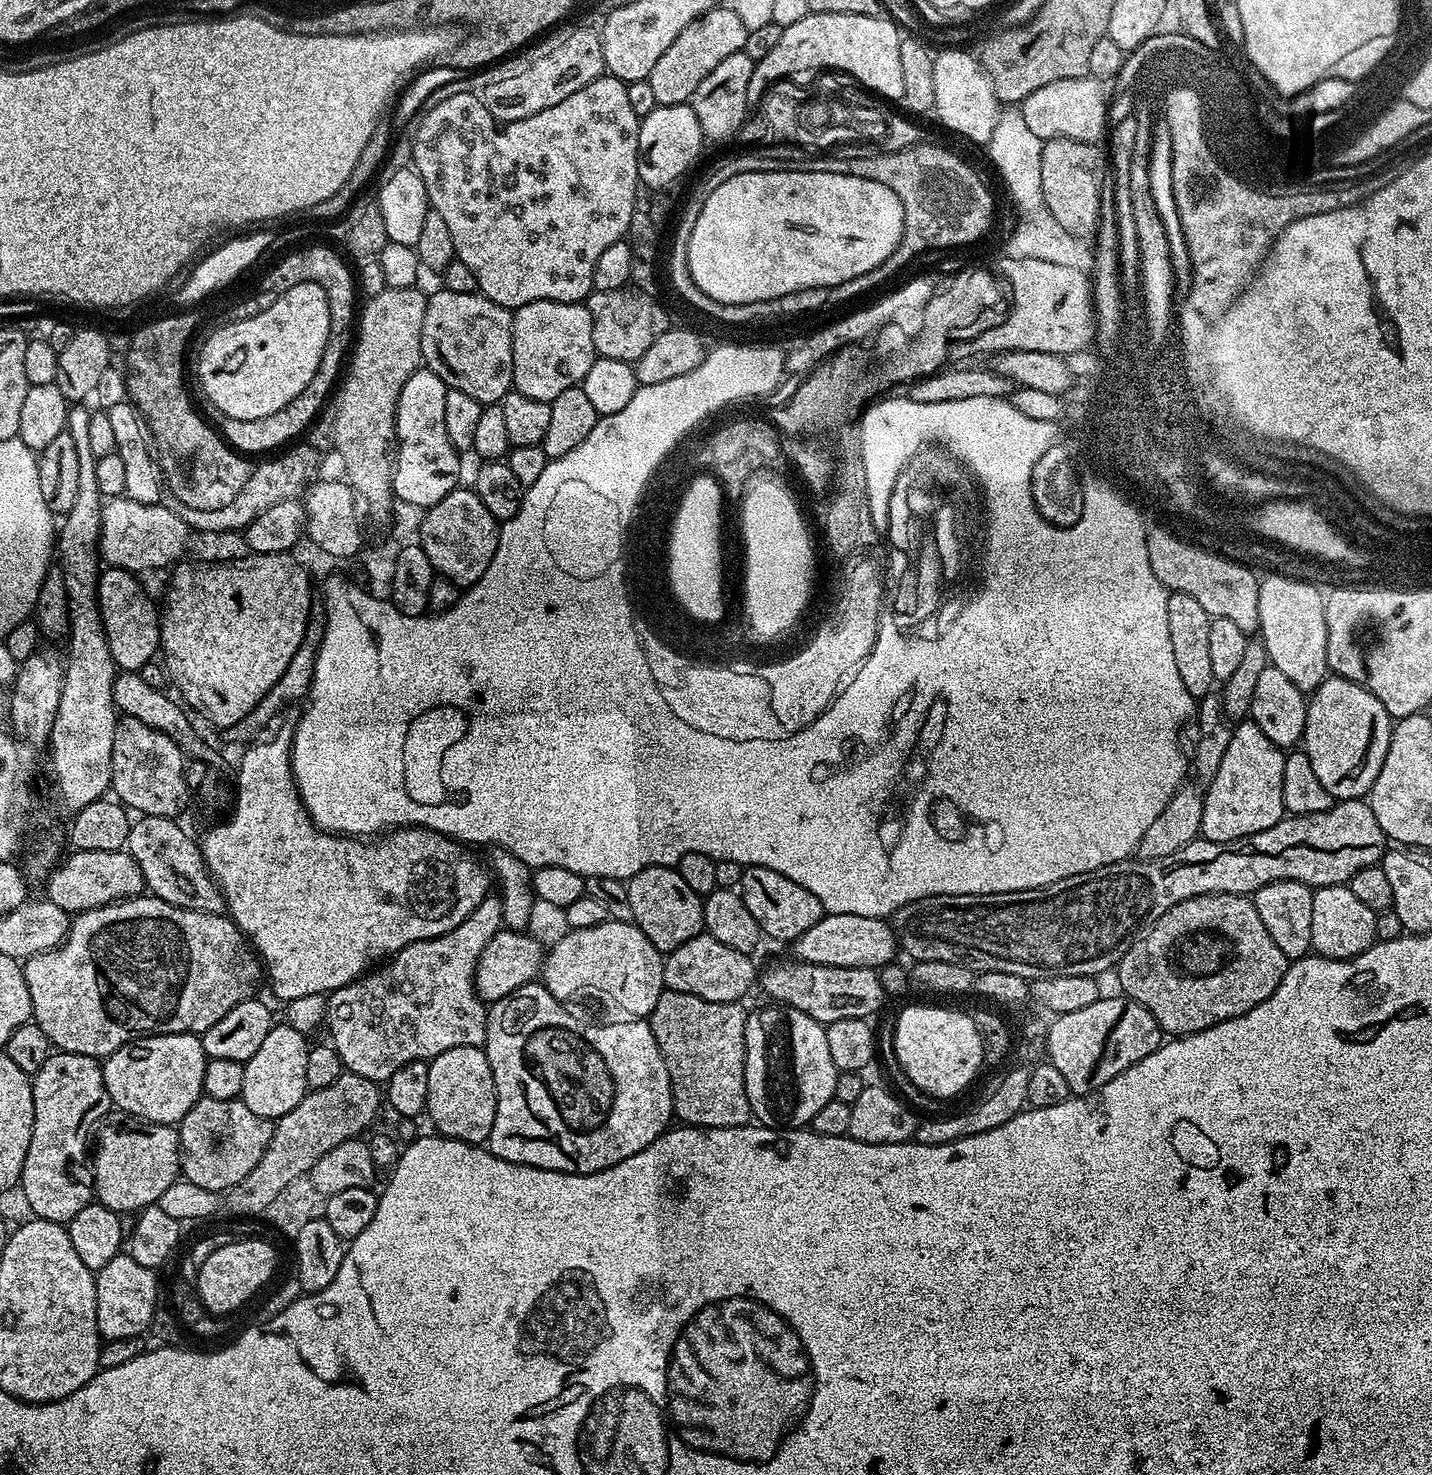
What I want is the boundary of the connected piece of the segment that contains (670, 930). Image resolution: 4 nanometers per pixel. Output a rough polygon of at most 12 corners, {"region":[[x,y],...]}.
{"region":[[675,867],[626,885],[634,923],[661,954],[704,932],[704,901]]}

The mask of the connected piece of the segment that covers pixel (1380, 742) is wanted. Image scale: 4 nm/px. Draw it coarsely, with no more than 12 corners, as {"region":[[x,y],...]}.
{"region":[[1335,674],[1302,751],[1333,801],[1371,793],[1394,717]]}

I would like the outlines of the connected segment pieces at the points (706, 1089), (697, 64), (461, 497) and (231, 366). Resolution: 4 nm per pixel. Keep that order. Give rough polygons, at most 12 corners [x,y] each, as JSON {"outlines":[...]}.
{"outlines":[[[665,991],[647,1022],[677,1121],[753,1119],[749,1009]],[[731,6],[694,18],[647,82],[657,105],[689,103],[748,34]],[[471,487],[424,513],[433,573],[467,590],[498,550],[500,524]],[[302,282],[205,338],[196,372],[221,416],[294,402],[330,338]]]}

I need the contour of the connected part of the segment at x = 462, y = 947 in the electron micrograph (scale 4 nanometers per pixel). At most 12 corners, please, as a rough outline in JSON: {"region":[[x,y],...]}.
{"region":[[489,894],[454,930],[331,992],[345,1069],[481,1047],[476,963],[501,931]]}

